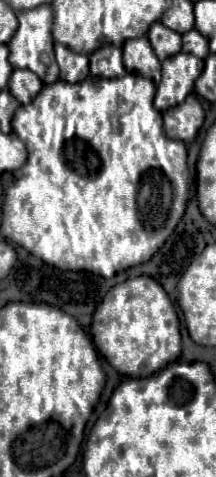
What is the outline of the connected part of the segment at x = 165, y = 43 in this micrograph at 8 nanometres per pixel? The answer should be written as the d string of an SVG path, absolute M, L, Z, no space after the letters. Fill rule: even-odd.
M154 22L150 32L148 32L148 40L156 52L156 56L160 60L178 54L182 48L182 36L170 28L166 28L162 22Z

